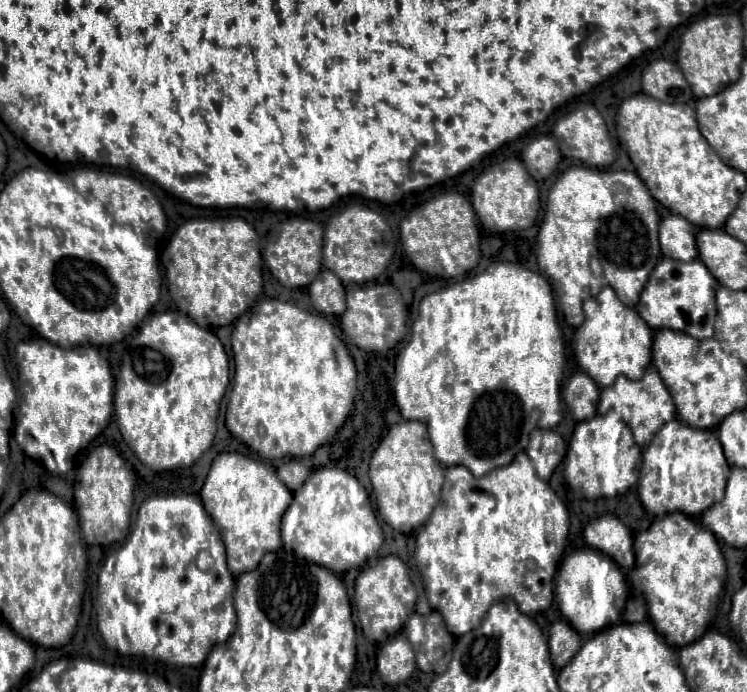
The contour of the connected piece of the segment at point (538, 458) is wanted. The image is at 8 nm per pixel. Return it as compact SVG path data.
M536 429L530 435L526 453L533 460L539 478L549 480L555 466L563 460L565 450L565 440L557 432Z

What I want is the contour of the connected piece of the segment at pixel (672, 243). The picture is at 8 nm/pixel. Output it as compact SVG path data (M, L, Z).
M671 214L661 222L659 242L661 242L661 252L667 258L683 262L691 262L697 258L695 226L687 222L683 216Z

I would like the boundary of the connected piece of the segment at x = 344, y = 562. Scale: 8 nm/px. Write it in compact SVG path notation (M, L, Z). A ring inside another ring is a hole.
M336 466L319 467L299 490L295 490L293 504L283 516L283 526L287 526L289 520L299 520L291 544L295 556L325 566L335 574L359 568L375 558L385 540L367 490L353 474Z

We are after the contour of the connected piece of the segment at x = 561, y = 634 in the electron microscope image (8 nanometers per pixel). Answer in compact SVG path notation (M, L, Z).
M557 622L549 630L549 652L551 652L551 662L559 670L563 668L575 652L581 648L581 636L567 624L567 622Z

